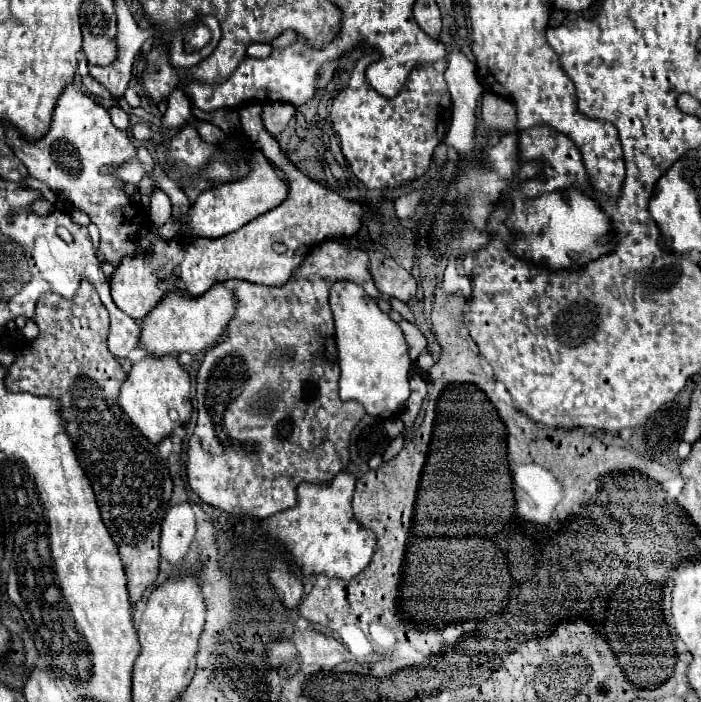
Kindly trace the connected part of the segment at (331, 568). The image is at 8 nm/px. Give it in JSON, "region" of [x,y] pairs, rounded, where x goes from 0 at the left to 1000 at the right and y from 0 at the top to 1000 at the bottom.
{"region":[[[494,671],[479,677],[474,688],[431,688],[425,694],[425,719],[402,728],[399,739],[388,734],[377,742],[377,754],[405,776],[417,802],[428,808],[431,816],[502,825],[528,802],[536,768],[505,739],[499,719],[505,697],[508,679]]]}

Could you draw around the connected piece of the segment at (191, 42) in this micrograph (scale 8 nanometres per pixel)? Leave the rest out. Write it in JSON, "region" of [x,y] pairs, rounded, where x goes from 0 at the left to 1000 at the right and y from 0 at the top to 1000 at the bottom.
{"region":[[[282,36],[282,38],[277,38],[277,41],[271,41],[268,47],[265,47],[265,73],[280,73],[280,70],[288,70],[297,58],[300,58],[300,53],[302,53],[302,47],[300,47],[300,41],[297,38],[291,38],[291,36]]]}

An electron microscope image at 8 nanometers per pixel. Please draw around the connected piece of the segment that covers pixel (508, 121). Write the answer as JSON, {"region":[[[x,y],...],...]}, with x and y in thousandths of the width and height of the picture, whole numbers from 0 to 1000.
{"region":[[[693,130],[688,135],[688,152],[685,152],[688,175],[699,187],[713,189],[736,189],[736,152],[728,147],[728,141],[719,141],[716,135],[708,135],[702,130]]]}

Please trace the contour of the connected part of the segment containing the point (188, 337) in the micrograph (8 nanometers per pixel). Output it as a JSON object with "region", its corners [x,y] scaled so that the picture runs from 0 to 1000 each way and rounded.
{"region":[[[308,403],[297,417],[285,423],[268,423],[262,415],[245,412],[237,423],[205,452],[200,489],[214,506],[243,506],[243,503],[282,503],[302,494],[325,466],[337,446],[337,420],[322,412],[320,403]]]}

